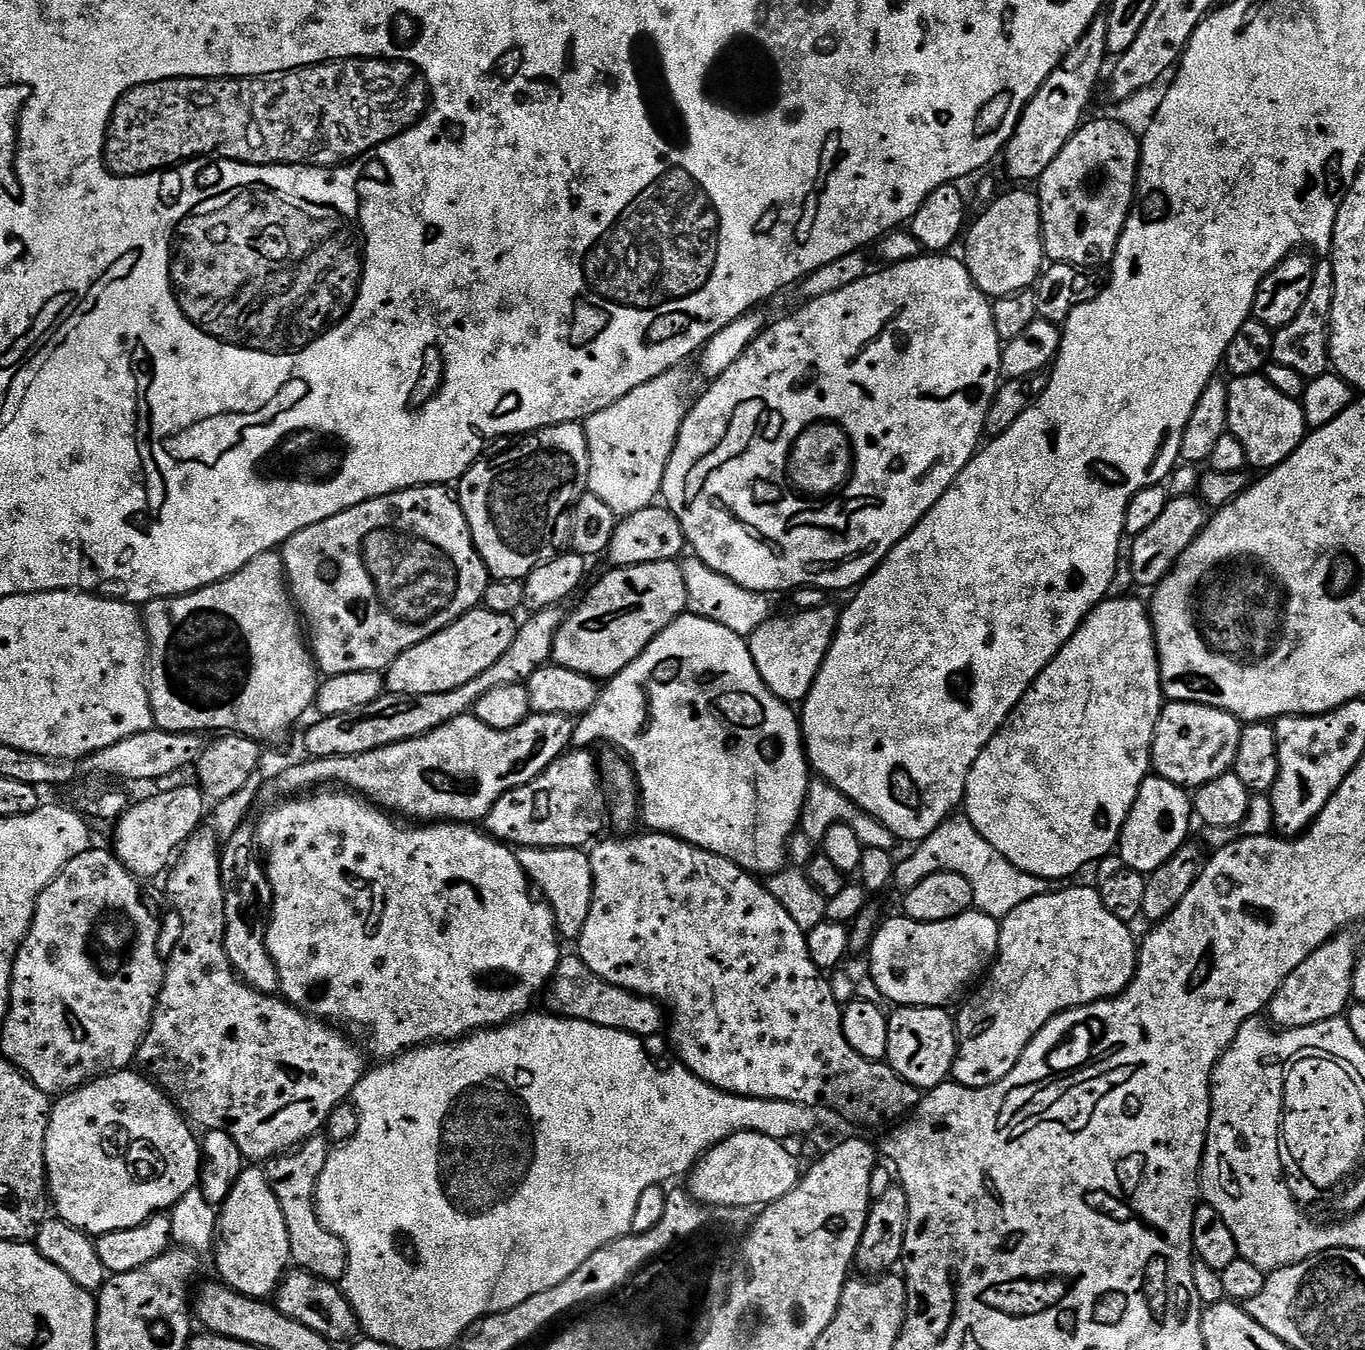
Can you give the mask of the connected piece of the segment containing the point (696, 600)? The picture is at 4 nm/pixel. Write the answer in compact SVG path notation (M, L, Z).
M695 558L681 559L679 565L682 570L682 582L686 582L687 611L691 615L718 622L718 626L726 626L726 630L734 630L734 634L745 638L752 636L754 630L758 630L758 626L770 619L769 597L765 593L746 590L738 586L738 582L730 582L730 578L710 570L706 562Z

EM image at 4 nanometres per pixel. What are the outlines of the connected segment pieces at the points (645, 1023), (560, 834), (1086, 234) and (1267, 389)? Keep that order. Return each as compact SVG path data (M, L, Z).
M576 954L561 955L560 964L546 989L547 996L547 1011L566 1020L581 1020L610 1030L632 1032L641 1038L656 1036L666 1028L666 1012L657 1001L607 984L602 978L598 978L598 974L594 974L590 966L586 966L586 962Z
M588 750L565 751L541 776L502 794L486 817L488 835L517 849L583 849L591 845L592 835L600 828L600 820L588 807L596 796L596 787L599 789L602 784L598 760L592 754Z
M1089 119L1080 125L1079 130L1070 138L1070 142L1066 142L1062 154L1058 154L1058 158L1054 158L1054 162L1050 162L1047 170L1040 175L1038 181L1038 199L1040 201L1040 226L1044 233L1045 257L1049 261L1058 264L1072 264L1076 268L1096 270L1099 269L1099 264L1107 265L1111 261L1112 255L1115 254L1118 238L1126 226L1128 212L1132 209L1132 201L1136 199L1136 177L1140 171L1140 140L1137 133L1135 136L1134 133L1128 132L1127 126L1119 124L1116 120L1091 120Z
M1262 374L1248 377L1232 378L1227 381L1228 385L1228 432L1242 442L1246 450L1246 458L1251 467L1267 470L1276 468L1304 441L1306 425L1304 422L1304 408L1298 400L1286 398L1286 394L1274 390L1270 382Z

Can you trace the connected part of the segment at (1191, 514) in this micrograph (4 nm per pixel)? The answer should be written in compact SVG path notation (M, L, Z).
M1195 495L1171 497L1160 517L1131 541L1133 578L1142 587L1148 588L1147 590L1155 589L1160 581L1167 578L1168 573L1182 558L1182 554L1194 542L1194 538L1198 538L1209 519L1203 502Z

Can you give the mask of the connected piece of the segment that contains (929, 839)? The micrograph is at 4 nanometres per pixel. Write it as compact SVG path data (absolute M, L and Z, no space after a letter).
M956 814L942 821L929 836L923 837L917 844L920 845L896 865L894 888L897 888L897 893L914 890L918 882L939 872L962 874L962 878L970 882L972 898L978 902L979 911L985 912L993 920L1001 921L1015 908L1022 906L1022 902L1030 902L1030 898L1045 891L1045 881L1018 870L1006 858L1002 858L1002 854L998 854L998 850L994 850L994 846L990 846L990 842L986 842L986 838L974 830L967 815Z

